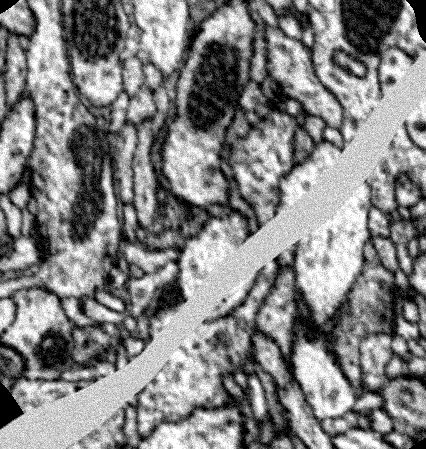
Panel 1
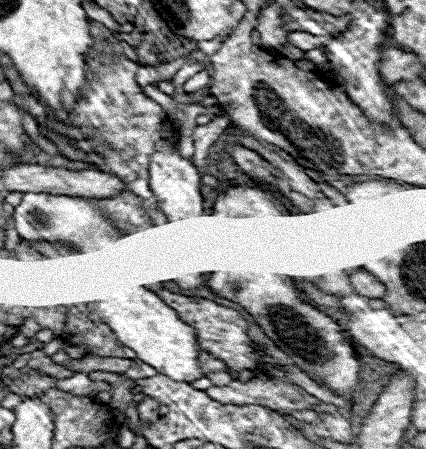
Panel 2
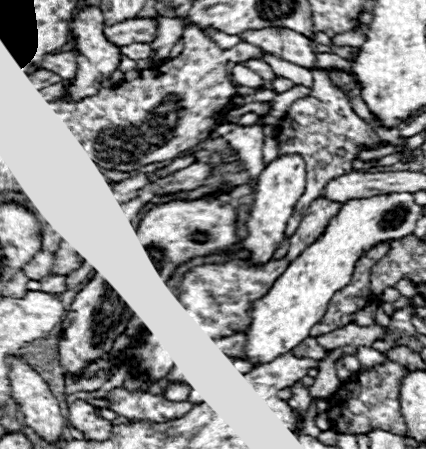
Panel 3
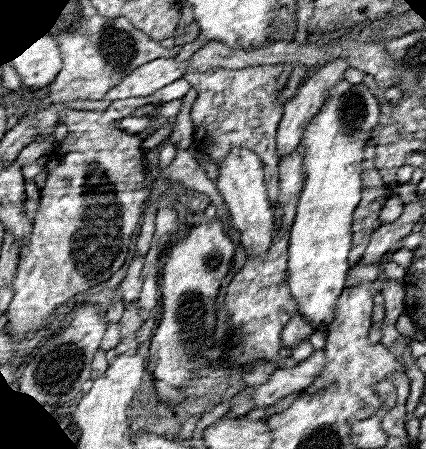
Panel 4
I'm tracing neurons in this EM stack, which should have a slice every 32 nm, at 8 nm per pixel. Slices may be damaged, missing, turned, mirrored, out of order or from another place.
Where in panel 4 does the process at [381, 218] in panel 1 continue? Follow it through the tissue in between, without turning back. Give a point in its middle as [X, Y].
[360, 274]

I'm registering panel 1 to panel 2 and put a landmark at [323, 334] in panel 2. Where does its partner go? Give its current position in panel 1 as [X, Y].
[196, 73]

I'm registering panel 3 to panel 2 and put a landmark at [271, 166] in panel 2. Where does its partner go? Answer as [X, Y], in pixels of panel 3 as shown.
[160, 182]

